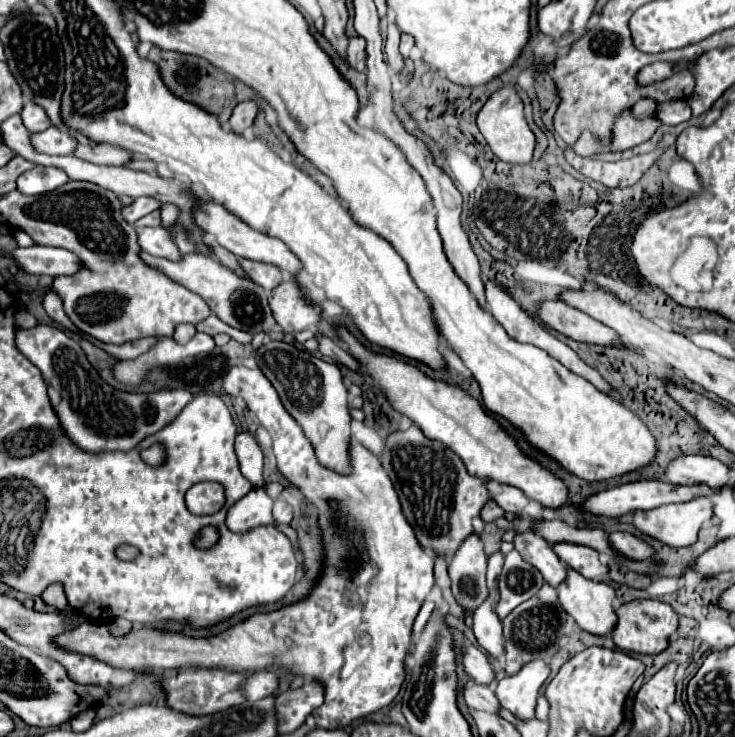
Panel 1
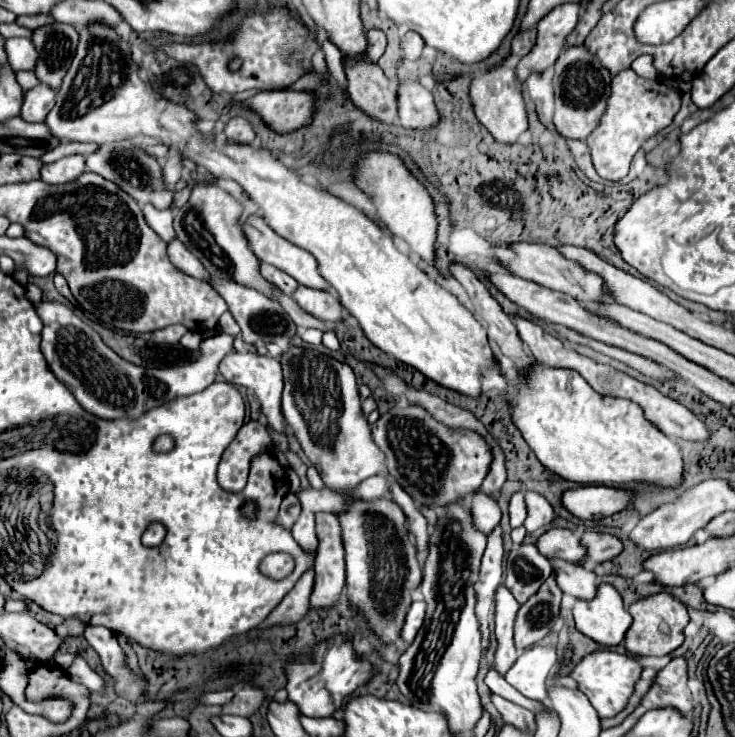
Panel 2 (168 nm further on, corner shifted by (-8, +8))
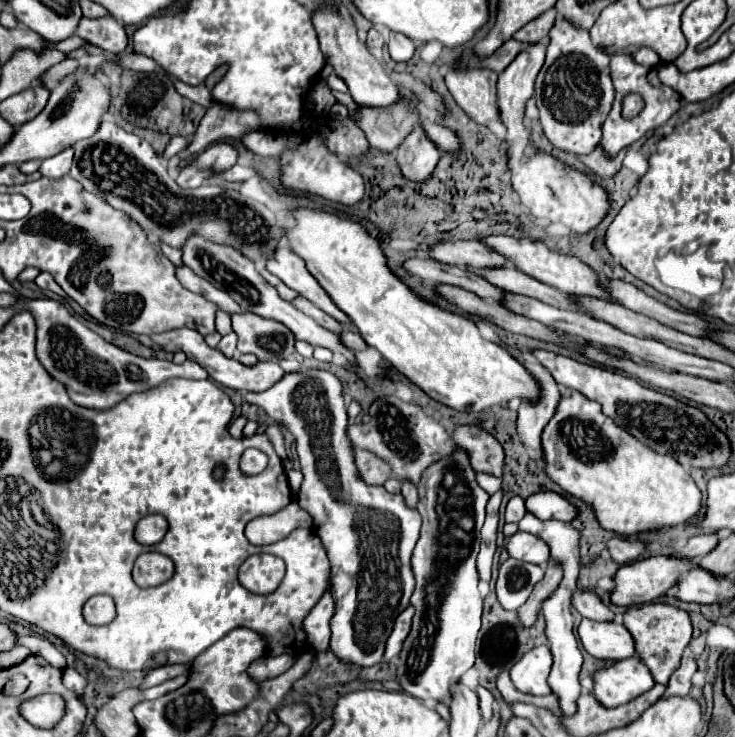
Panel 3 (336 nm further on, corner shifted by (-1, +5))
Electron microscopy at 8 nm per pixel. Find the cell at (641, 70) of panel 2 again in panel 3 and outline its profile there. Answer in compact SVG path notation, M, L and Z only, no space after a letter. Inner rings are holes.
M639 49L637 53L633 53L633 61L637 63L637 65L643 65L643 67L655 67L655 65L659 65L659 57L655 55L655 51L651 51L651 49Z

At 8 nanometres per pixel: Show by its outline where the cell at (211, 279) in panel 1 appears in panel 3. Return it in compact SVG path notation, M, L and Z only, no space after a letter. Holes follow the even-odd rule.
M255 313L231 315L233 331L237 333L237 349L241 353L253 353L259 361L289 359L295 353L295 335L273 319L259 317Z

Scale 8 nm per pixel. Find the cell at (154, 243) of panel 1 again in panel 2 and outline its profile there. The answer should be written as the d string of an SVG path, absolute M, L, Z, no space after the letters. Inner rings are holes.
M174 240L168 244L168 256L180 272L184 272L196 280L210 282L210 274L202 268L202 264L196 260L196 256L180 240Z

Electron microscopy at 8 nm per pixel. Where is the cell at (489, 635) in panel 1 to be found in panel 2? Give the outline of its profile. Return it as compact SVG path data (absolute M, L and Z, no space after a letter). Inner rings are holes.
M494 528L488 536L488 546L482 556L482 568L480 568L480 580L476 584L476 594L496 594L496 588L502 580L502 528Z

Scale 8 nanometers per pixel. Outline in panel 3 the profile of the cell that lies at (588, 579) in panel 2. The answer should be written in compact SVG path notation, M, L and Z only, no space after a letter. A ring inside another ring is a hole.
M577 587L571 595L571 605L587 619L595 619L595 621L615 619L615 615L603 605L603 601L599 599L599 595L595 591L587 591L587 589Z

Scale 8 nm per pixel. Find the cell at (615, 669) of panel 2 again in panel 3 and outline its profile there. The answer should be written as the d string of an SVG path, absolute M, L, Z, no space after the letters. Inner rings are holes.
M623 659L617 661L609 667L597 669L593 675L593 697L603 705L603 707L619 707L641 693L649 691L655 681L647 667L637 659Z

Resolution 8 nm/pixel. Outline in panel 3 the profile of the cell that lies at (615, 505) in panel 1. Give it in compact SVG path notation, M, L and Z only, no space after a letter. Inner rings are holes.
M535 493L527 501L527 511L539 515L539 519L559 519L559 521L573 521L579 515L579 509L571 505L559 493Z

